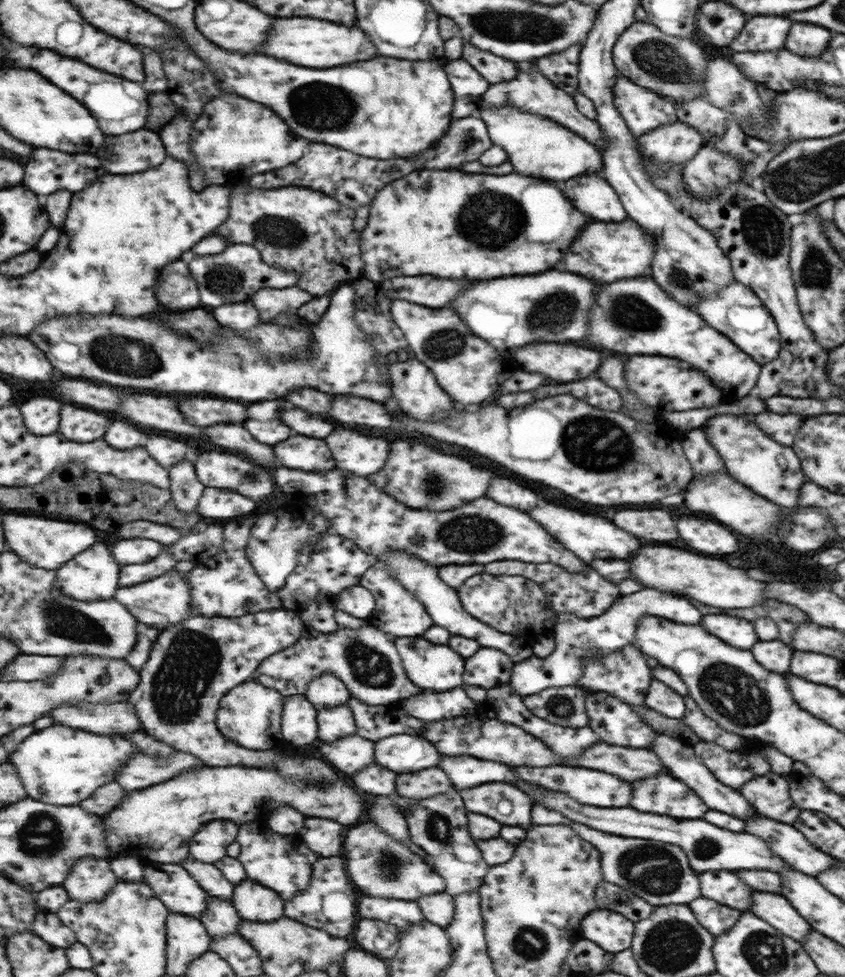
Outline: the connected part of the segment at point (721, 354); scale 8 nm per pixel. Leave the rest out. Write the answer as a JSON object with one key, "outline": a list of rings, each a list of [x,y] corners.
{"outline":[[[652,276],[624,278],[603,283],[596,300],[596,314],[588,326],[588,340],[602,348],[626,354],[660,354],[700,366],[702,374],[716,378],[716,387],[726,390],[728,398],[742,398],[755,391],[762,365],[736,346],[732,339],[708,324],[698,310],[690,310],[662,290]]]}

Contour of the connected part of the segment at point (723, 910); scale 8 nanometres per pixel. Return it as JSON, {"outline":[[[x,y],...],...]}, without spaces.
{"outline":[[[703,896],[687,905],[694,911],[695,917],[703,927],[715,937],[722,936],[722,933],[726,934],[743,913]]]}

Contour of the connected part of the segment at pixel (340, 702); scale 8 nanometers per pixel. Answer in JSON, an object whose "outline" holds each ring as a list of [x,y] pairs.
{"outline":[[[324,674],[322,678],[316,678],[312,684],[308,684],[306,695],[319,707],[319,711],[348,705],[353,698],[347,683],[336,674]]]}

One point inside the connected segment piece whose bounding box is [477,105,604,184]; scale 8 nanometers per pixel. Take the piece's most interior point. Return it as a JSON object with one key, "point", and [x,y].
{"point":[536,146]}

